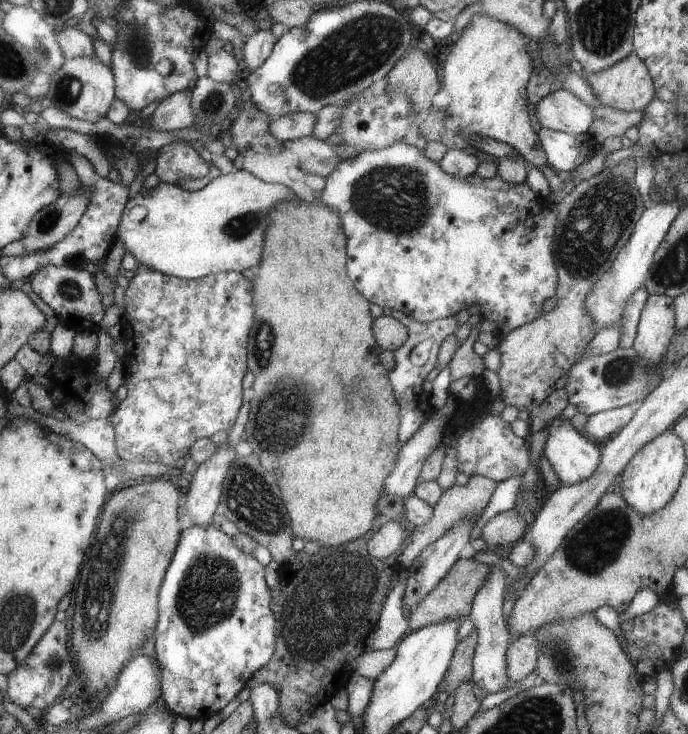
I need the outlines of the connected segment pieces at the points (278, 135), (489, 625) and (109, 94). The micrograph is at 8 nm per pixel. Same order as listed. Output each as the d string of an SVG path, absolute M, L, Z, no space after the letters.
M287 113L272 118L268 124L268 131L279 142L298 139L310 134L314 118L314 113Z
M495 565L490 566L487 580L484 586L477 592L469 614L477 635L472 656L472 675L470 678L487 695L497 692L497 690L504 690L505 687L510 685L509 677L506 673L505 653L511 639L506 627L506 620L503 619L503 614L501 613L503 590L505 590L505 583L507 581L508 578L503 571L495 567Z
M76 56L63 61L48 82L45 104L65 112L71 118L95 122L104 116L114 99L114 76L109 65L94 56Z

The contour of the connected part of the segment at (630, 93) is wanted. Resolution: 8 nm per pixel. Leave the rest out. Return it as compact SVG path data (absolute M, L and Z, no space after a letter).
M632 50L625 58L605 67L596 73L587 73L581 70L581 76L591 87L592 93L598 102L604 107L620 111L641 111L645 110L647 103L654 98L654 85L646 63Z

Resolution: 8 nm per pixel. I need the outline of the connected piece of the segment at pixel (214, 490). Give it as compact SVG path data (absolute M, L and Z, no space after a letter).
M225 444L216 446L214 453L200 462L192 472L189 486L185 489L185 510L190 525L208 525L221 494L222 482L229 465L239 455Z

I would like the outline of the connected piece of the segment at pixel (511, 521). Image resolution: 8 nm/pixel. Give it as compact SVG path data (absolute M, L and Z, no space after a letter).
M511 508L497 513L487 521L480 534L485 544L508 547L524 534L523 530L525 530L528 519Z

